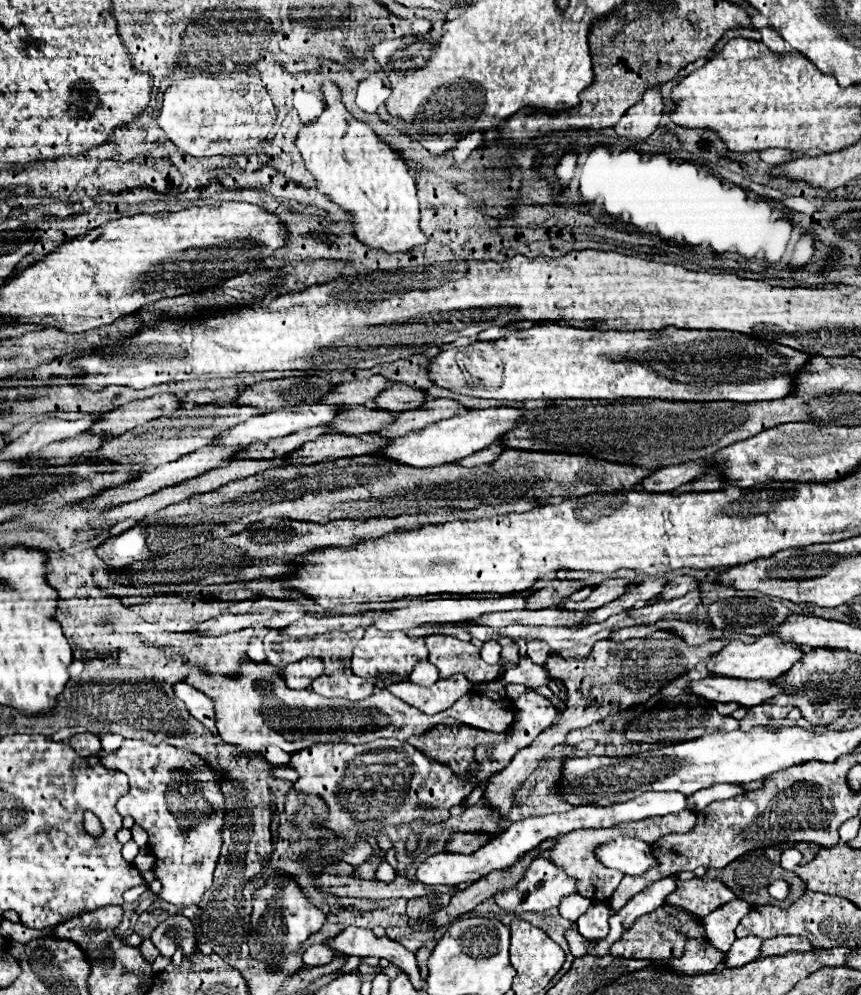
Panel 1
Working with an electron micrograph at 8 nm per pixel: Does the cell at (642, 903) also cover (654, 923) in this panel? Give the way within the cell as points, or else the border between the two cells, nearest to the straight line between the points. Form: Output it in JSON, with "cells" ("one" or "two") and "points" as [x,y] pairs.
{"cells":"two","points":[[609,954],[610,947],[618,939],[621,939],[623,937],[624,931],[638,917],[653,913],[656,909],[659,909],[663,904],[666,903]]}

